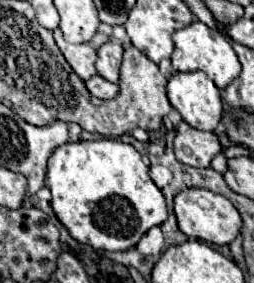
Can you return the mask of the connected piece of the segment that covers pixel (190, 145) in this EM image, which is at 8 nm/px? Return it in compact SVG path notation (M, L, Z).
M181 122L175 132L175 158L193 168L207 168L211 158L221 152L221 144L213 132L203 132Z

